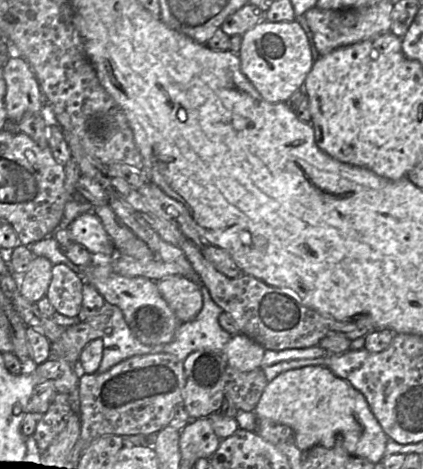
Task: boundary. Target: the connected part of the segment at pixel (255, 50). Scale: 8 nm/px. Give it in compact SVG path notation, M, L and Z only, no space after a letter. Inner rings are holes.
M296 20L261 21L242 35L238 55L241 71L269 103L285 102L294 92L303 90L305 79L314 64L307 35Z

